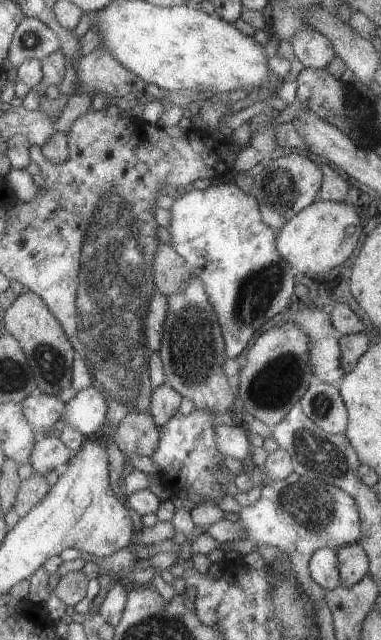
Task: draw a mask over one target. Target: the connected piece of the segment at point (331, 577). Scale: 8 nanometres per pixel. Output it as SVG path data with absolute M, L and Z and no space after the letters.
M324 547L314 552L308 568L316 586L332 590L340 585L339 560L333 548Z

